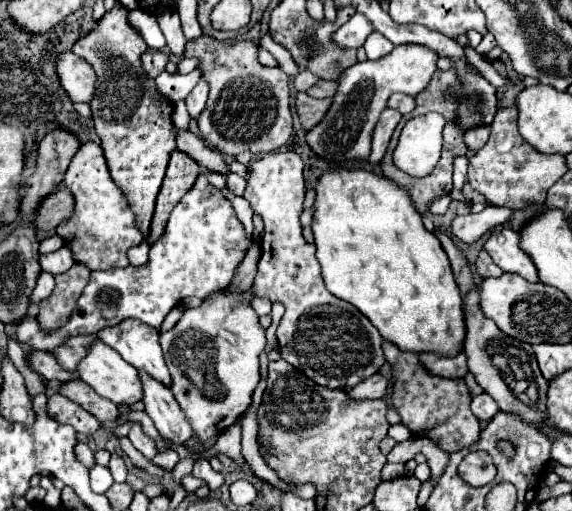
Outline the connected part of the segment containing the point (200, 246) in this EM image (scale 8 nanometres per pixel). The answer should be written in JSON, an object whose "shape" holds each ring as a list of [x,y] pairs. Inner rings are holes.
{"shape":[[[199,172],[193,188],[175,204],[163,236],[151,244],[147,264],[129,264],[127,268],[115,268],[105,272],[95,270],[67,326],[45,332],[39,330],[35,318],[25,318],[17,326],[17,338],[35,350],[51,352],[69,336],[95,334],[97,330],[113,326],[123,318],[139,318],[141,322],[147,322],[149,326],[159,330],[167,312],[173,306],[181,304],[185,298],[197,296],[203,300],[211,292],[225,288],[231,282],[237,264],[243,260],[245,246],[249,246],[251,240],[245,236],[243,224],[239,222],[231,202],[223,196],[219,188],[209,184],[209,174],[213,172]]]}

